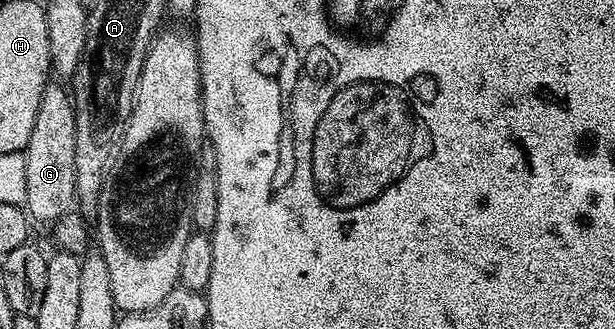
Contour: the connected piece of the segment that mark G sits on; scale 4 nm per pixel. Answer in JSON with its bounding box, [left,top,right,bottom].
[24,82,76,224]

